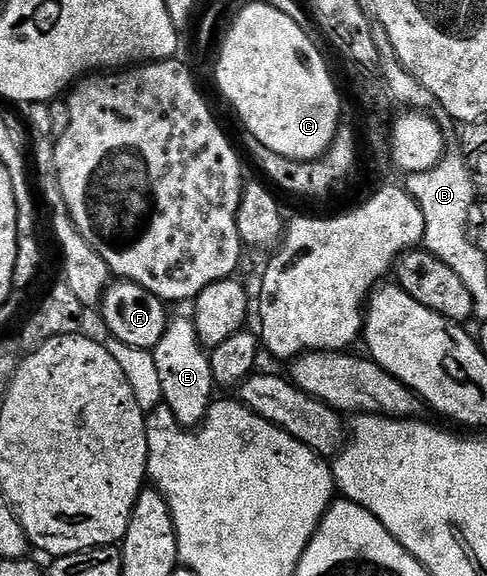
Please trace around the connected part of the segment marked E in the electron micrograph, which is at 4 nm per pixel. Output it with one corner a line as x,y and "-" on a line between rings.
184,316
169,319
162,342
151,349
154,363
158,366
159,381
164,395
163,407
170,409
177,425
195,430
203,424
208,408
214,403
212,388
217,387
214,374
210,370
209,353
198,338
195,319

